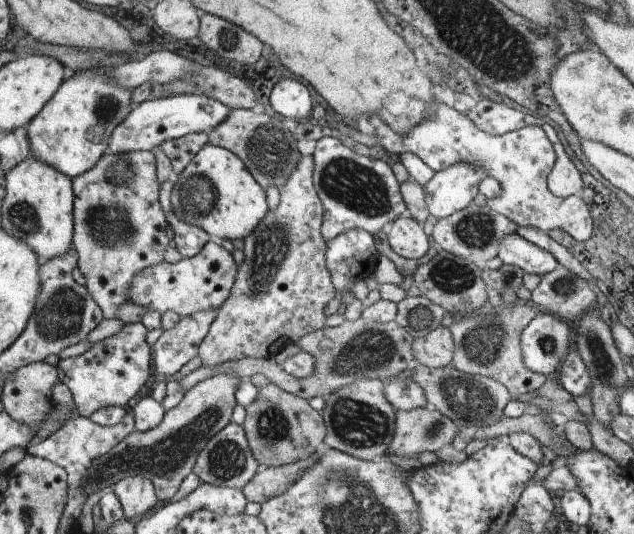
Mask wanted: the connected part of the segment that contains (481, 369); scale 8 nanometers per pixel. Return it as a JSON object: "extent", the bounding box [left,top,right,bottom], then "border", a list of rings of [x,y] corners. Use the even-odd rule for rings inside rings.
{"extent":[448,300,548,397],"border":[[[517,300],[516,303],[494,307],[490,315],[469,314],[462,321],[452,323],[448,328],[452,331],[456,343],[452,365],[460,372],[494,379],[497,383],[504,385],[513,397],[538,390],[548,377],[533,373],[526,367],[521,334],[525,332],[530,321],[540,314],[539,308],[534,304],[528,305],[522,300]]]}

